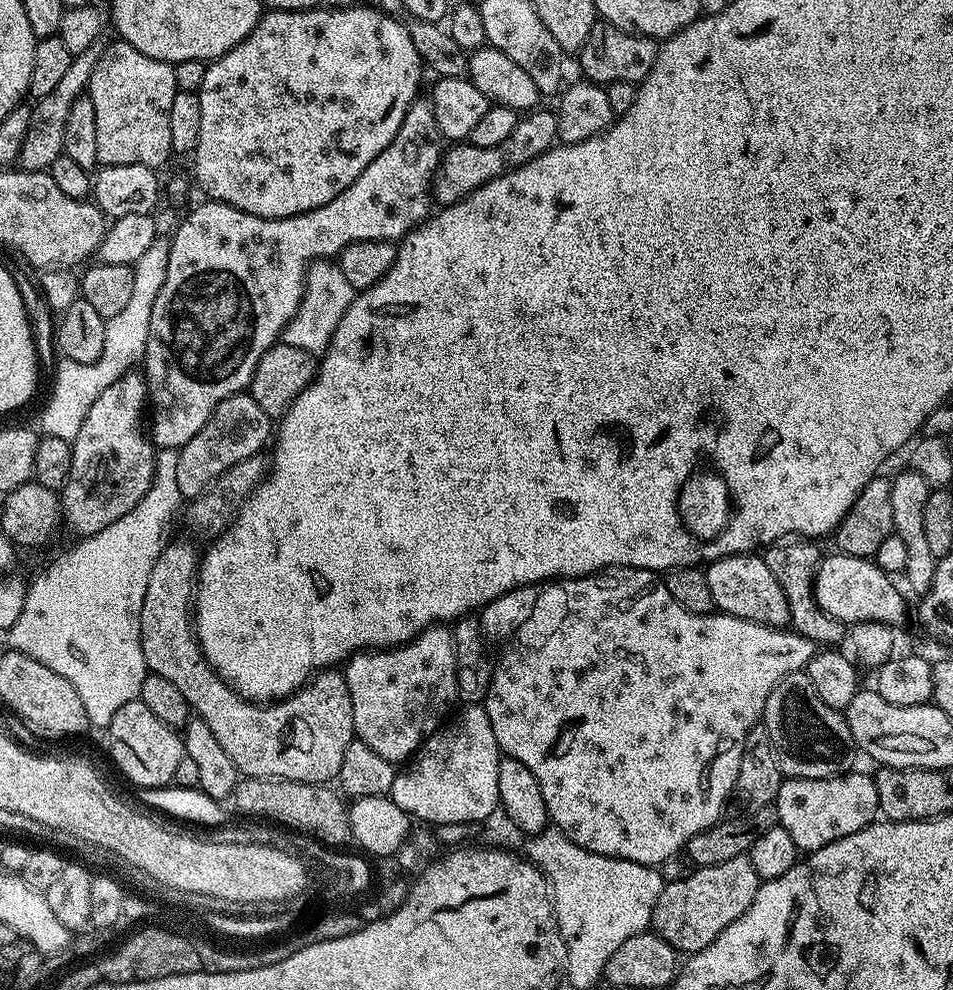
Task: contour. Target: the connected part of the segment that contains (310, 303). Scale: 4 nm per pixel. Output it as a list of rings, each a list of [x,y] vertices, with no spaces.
[[[317,260],[308,265],[308,274],[304,277],[304,297],[300,309],[294,318],[284,327],[283,343],[298,346],[298,350],[306,350],[313,354],[323,354],[332,341],[334,330],[338,330],[338,322],[342,322],[342,314],[351,306],[354,290],[350,282],[346,282],[346,274],[328,260]]]

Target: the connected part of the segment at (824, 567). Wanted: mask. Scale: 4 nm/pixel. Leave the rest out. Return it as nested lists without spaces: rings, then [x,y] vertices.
[[[839,550],[833,556],[825,555],[814,569],[812,593],[816,595],[818,606],[830,618],[840,620],[845,626],[880,622],[899,626],[908,616],[908,604],[902,593],[896,589],[891,575],[876,565],[875,559],[863,560],[857,556],[847,556]]]

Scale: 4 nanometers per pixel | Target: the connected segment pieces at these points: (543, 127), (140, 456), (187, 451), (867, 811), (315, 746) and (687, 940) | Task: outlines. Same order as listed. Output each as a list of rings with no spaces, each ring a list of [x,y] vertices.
[[[533,111],[517,119],[514,131],[504,141],[498,142],[498,146],[474,146],[467,142],[453,143],[440,157],[440,165],[436,168],[436,174],[432,178],[430,195],[433,201],[440,206],[456,204],[474,190],[486,186],[486,182],[498,178],[504,172],[512,172],[515,168],[522,167],[526,162],[542,155],[547,148],[553,147],[558,140],[557,113],[540,111]]]
[[[139,371],[127,372],[114,386],[106,386],[98,394],[90,414],[82,422],[76,439],[71,441],[72,461],[70,478],[59,493],[60,509],[65,523],[70,524],[77,537],[98,534],[110,522],[118,522],[122,514],[130,514],[142,494],[150,490],[154,478],[157,449],[154,447],[146,424],[140,419],[146,416],[148,386]]]
[[[247,391],[223,400],[214,414],[210,414],[206,426],[202,426],[202,430],[198,430],[198,434],[194,434],[194,438],[190,438],[190,442],[180,449],[180,460],[176,463],[176,485],[181,497],[195,498],[209,491],[216,479],[230,470],[230,466],[257,455],[267,440],[269,443],[273,432],[273,417],[268,416]]]
[[[853,770],[829,780],[788,778],[781,783],[774,801],[780,819],[779,827],[794,838],[801,853],[816,852],[838,838],[861,832],[877,819],[880,803],[875,779],[860,771]]]
[[[173,539],[165,543],[162,554],[154,562],[154,570],[150,570],[150,582],[146,582],[146,598],[142,598],[142,654],[146,658],[146,666],[149,672],[158,674],[162,678],[169,680],[181,694],[186,697],[186,702],[192,707],[193,713],[210,726],[214,733],[214,738],[222,745],[222,750],[230,757],[230,762],[234,762],[237,773],[241,777],[257,776],[258,778],[278,778],[279,780],[293,780],[294,782],[306,782],[307,784],[328,784],[335,781],[340,774],[342,758],[346,755],[346,746],[354,739],[354,706],[350,702],[350,690],[346,686],[346,678],[343,671],[340,670],[321,670],[307,684],[303,684],[300,689],[290,696],[275,702],[257,702],[248,700],[240,695],[230,685],[216,673],[210,666],[210,662],[205,658],[204,651],[200,649],[200,644],[196,640],[196,629],[194,627],[194,589],[196,587],[196,573],[198,571],[198,548],[192,544],[187,544],[184,540]]]
[[[747,856],[730,858],[730,862],[722,862],[722,866],[696,868],[686,878],[664,885],[654,906],[651,931],[670,942],[677,953],[706,950],[730,922],[742,918],[742,914],[750,910],[750,902],[754,902],[754,894],[758,894],[761,883]]]

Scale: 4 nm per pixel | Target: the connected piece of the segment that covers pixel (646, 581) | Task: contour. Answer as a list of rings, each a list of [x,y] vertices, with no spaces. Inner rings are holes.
[[[601,568],[588,576],[569,576],[542,584],[528,584],[485,604],[479,609],[478,619],[489,641],[504,640],[500,657],[495,657],[492,665],[490,690],[482,705],[490,718],[501,753],[522,762],[522,766],[538,778],[542,798],[546,798],[548,819],[562,830],[566,838],[570,838],[570,842],[594,854],[649,866],[658,866],[666,858],[681,855],[694,834],[702,834],[702,830],[720,823],[726,812],[726,801],[736,786],[738,766],[735,762],[712,763],[723,752],[730,751],[732,747],[733,751],[744,743],[746,734],[750,734],[752,727],[763,717],[766,698],[770,698],[777,682],[786,678],[786,674],[805,671],[818,651],[815,642],[795,630],[771,628],[737,616],[694,614],[686,610],[686,606],[678,606],[678,602],[674,602],[674,594],[666,590],[663,579],[645,568]]]

